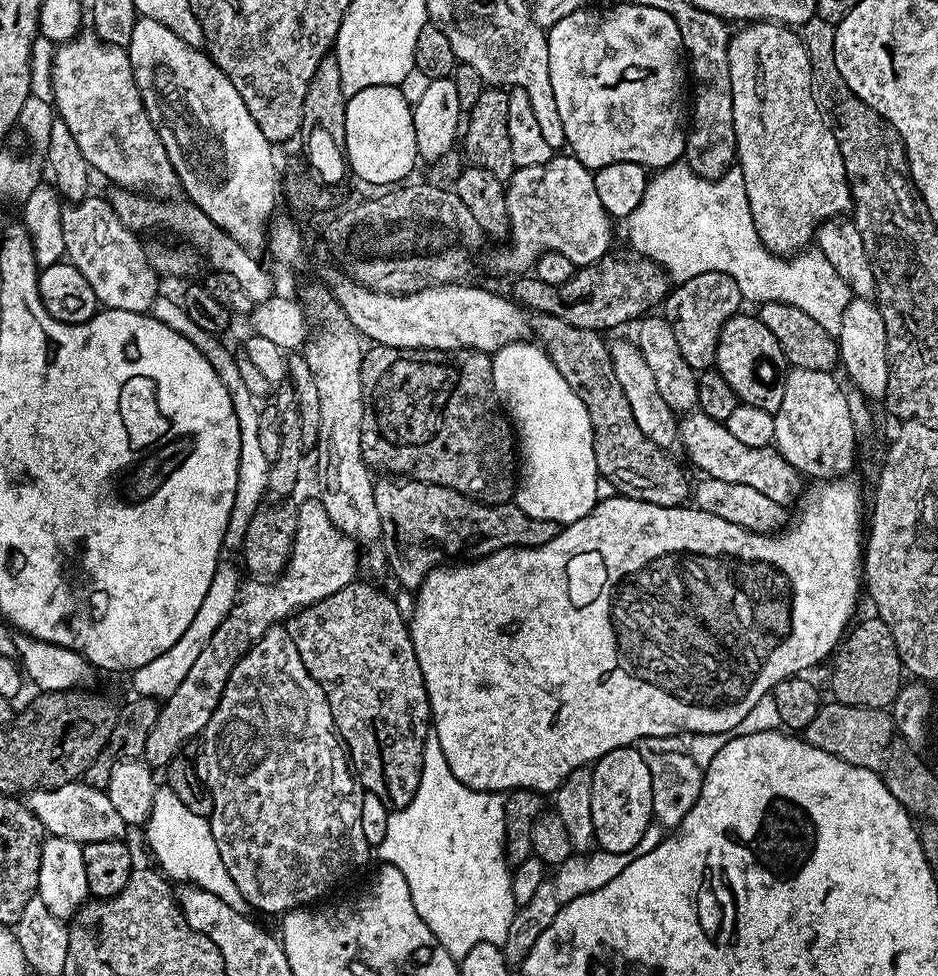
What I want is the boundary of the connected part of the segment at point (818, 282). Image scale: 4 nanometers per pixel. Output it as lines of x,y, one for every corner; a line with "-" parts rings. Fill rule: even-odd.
677,162
669,168
659,169
649,179
646,194
642,194
642,202
638,202
638,210
627,216
626,224
628,240
632,243
631,251
652,260
673,281
689,280
707,272
730,274
730,278
738,282
738,290
745,301
757,300
756,304
760,306
766,303
788,303
804,310
831,336
839,337
842,314
854,299
852,291
846,286
846,282
842,282
842,278
838,278
838,270
834,270
834,266
826,262
819,248
812,246
789,258
787,255
771,252
760,241
754,218
750,214
750,198
746,198
746,186
739,167
729,168
719,180
707,180
694,174
687,162
-
776,268
784,271
780,280
776,280

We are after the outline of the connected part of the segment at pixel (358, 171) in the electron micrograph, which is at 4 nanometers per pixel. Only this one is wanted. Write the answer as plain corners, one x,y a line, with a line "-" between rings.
394,84
366,86
366,90
358,90
358,94
348,97
344,127
344,155
348,158
348,166
353,177
357,176
368,184
384,184
380,186
396,186
411,177
408,175
415,170
416,164
418,165
418,157
412,104
404,97
404,90
403,87

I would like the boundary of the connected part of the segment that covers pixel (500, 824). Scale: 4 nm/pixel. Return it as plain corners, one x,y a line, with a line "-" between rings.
424,744
424,747
428,750
428,768
422,766
418,790
405,808
389,811
386,838
382,838
382,842
375,845
374,852
375,855
377,852
381,856
379,859
383,863
402,870
402,878
406,878
406,886
410,886
410,898
414,898
414,910
418,910
422,922
426,922
426,926
430,926
434,938
438,938
438,942
442,942
442,946
446,946
450,955
461,958
469,954
470,950
473,950
474,946
478,946
479,943
494,943
502,946
506,942
506,934
510,934
510,922
516,916
517,907
512,893
512,873
504,855
504,796
498,792
475,792
473,788
468,788
466,785
460,788
462,782
456,784
458,778
454,778
454,774
448,776
450,766
444,768
446,754
440,756
442,746
436,748
436,744

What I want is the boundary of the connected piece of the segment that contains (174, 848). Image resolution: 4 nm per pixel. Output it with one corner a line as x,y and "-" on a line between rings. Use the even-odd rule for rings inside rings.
167,784
159,785
156,789
154,804
151,807
150,818
144,825
144,831
148,836
148,844
159,862
157,865
169,879
176,881
186,878
188,880
184,881
222,898
226,906
240,911
240,900
245,898
245,895
235,885
225,862
222,861
211,821
187,809
186,804

